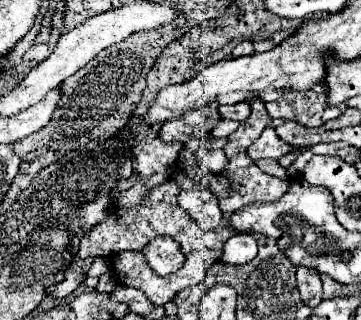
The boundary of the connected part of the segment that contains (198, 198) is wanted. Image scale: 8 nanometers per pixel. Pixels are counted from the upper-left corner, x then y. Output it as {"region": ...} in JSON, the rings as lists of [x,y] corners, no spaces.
{"region":[[[182,191],[178,195],[178,205],[192,219],[196,219],[202,229],[210,229],[212,231],[222,219],[222,211],[218,207],[216,195],[206,193],[206,191]]]}

